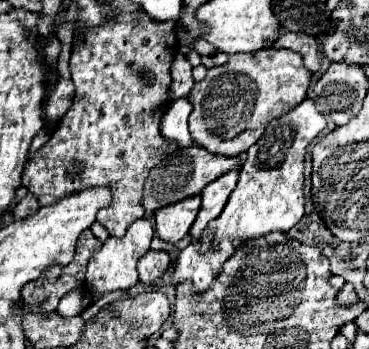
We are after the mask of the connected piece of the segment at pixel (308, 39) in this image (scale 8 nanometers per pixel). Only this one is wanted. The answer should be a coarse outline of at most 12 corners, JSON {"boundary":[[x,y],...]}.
{"boundary":[[285,32],[275,48],[297,50],[311,72],[321,68],[321,44],[307,34]]}

